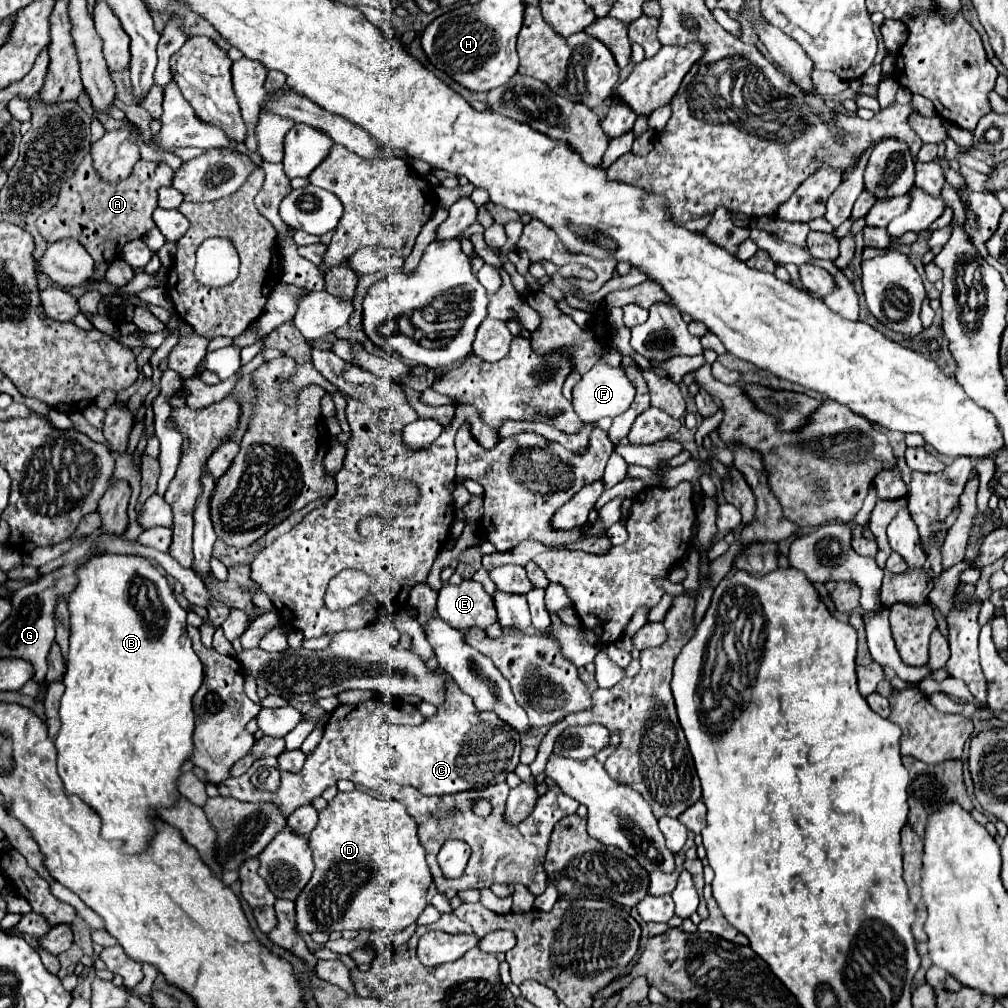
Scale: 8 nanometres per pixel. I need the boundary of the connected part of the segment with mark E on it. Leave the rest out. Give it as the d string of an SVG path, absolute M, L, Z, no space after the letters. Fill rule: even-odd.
M472 578L460 584L446 582L438 592L436 612L452 628L466 630L470 626L486 628L496 622L496 606L484 586Z

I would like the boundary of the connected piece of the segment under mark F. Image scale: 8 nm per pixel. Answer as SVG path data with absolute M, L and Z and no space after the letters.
M598 362L598 364L596 364L592 370L588 370L588 372L582 376L582 380L574 386L572 404L574 404L574 410L576 410L576 414L580 416L580 420L594 424L596 420L600 420L600 418L604 418L604 416L614 418L614 416L622 414L624 410L628 410L628 406L630 406L632 400L634 400L634 394L636 394L636 390L634 390L632 382L626 378L624 370L612 368L612 366L604 364L604 362Z

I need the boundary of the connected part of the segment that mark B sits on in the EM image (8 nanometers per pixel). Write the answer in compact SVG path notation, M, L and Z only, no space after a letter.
M92 554L80 568L76 568L78 584L72 590L72 598L68 598L68 612L70 612L70 650L68 650L68 670L64 676L64 696L60 700L60 732L54 740L58 750L58 774L64 782L64 788L70 794L80 796L88 806L92 806L100 818L102 818L102 836L104 838L120 838L124 844L126 854L142 852L148 844L148 840L154 836L154 826L150 824L150 818L156 816L154 808L172 806L172 800L176 800L176 778L180 776L180 766L184 760L188 760L192 752L192 732L194 732L194 712L192 712L192 696L202 684L202 662L196 656L192 642L186 632L186 610L176 602L174 592L168 584L168 580L160 574L156 566L144 556L136 554Z

